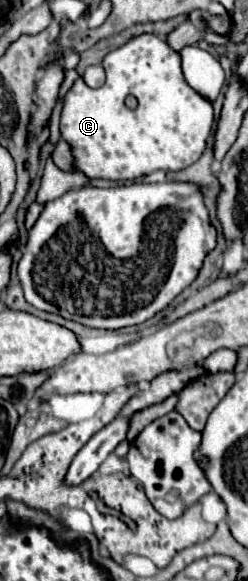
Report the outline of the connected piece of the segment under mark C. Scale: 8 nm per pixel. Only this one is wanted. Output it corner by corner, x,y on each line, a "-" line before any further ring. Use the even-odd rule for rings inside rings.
143,34
109,52
103,58
103,68
107,72
107,80
101,88
93,90
83,82
83,78
77,78
63,102
61,138
73,146
77,170
81,170
89,178
123,182
143,178
157,170
179,172
197,162
213,130
213,106
185,82
179,54
173,52
159,36
-
129,94
137,98
137,108
125,106
125,98

